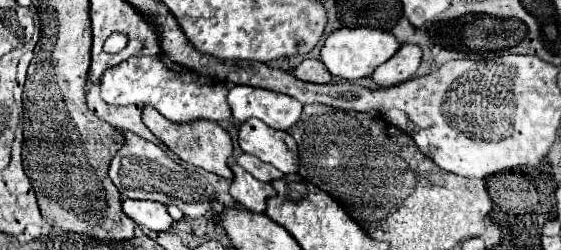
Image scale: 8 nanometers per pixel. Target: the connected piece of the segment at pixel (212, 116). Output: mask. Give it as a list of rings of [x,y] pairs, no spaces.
[[[163,53],[155,57],[129,57],[115,67],[109,67],[101,77],[101,97],[111,105],[145,103],[163,113],[169,121],[189,123],[197,119],[223,121],[231,119],[227,105],[227,87],[213,87],[213,79],[169,61]]]

